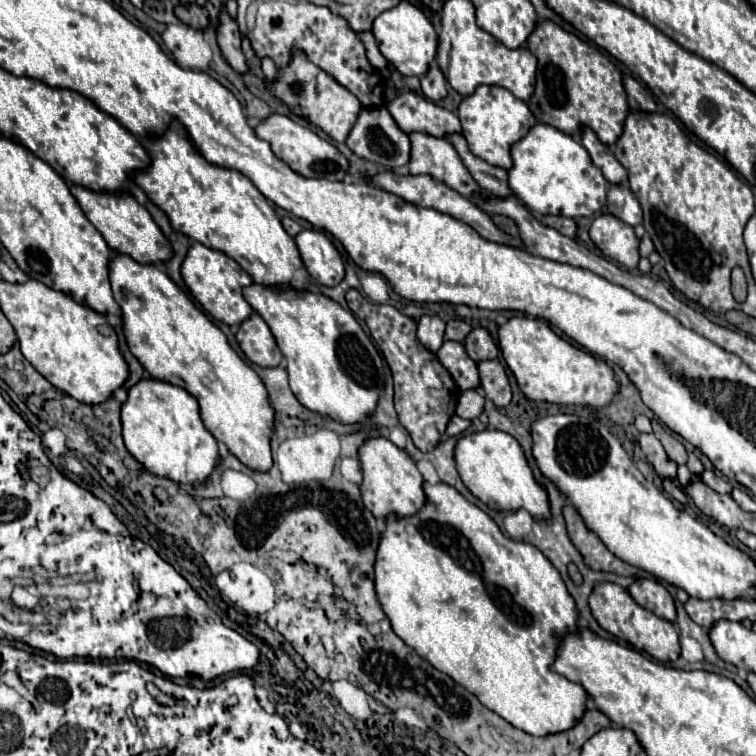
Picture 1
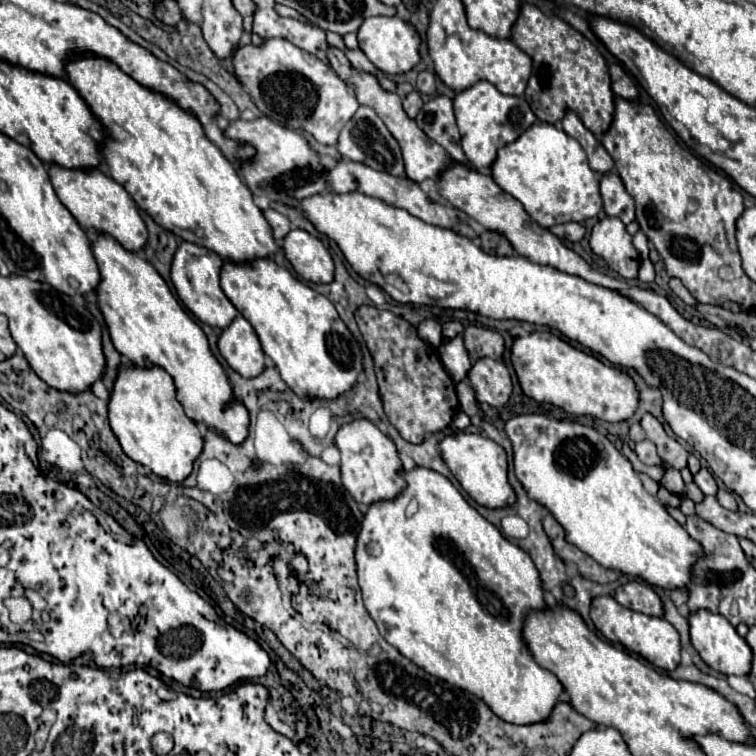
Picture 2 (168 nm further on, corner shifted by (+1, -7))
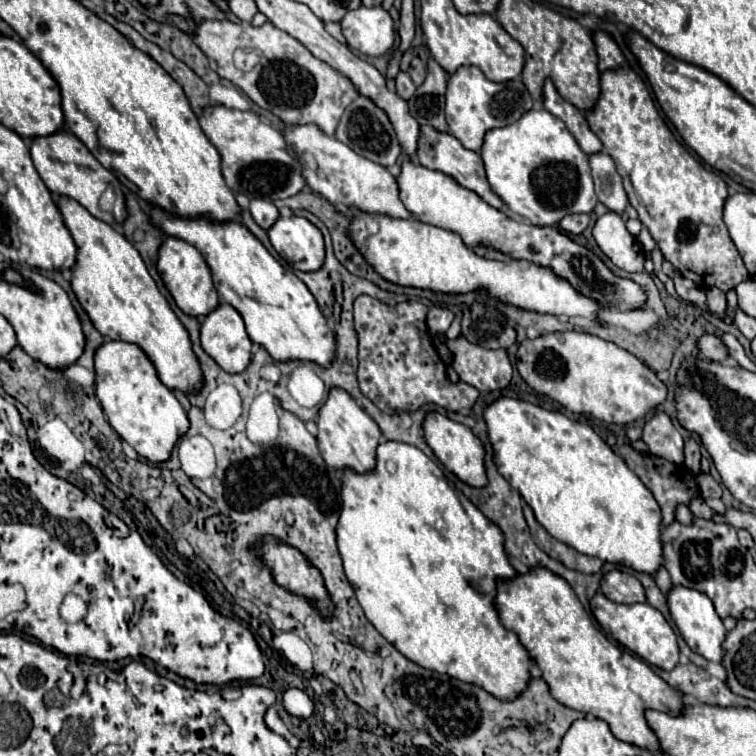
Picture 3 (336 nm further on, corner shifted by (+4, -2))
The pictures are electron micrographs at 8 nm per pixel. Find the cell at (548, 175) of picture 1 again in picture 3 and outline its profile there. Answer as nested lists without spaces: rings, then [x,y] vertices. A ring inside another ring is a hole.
[[[532,109],[524,113],[516,123],[488,131],[480,153],[492,191],[506,203],[510,213],[524,217],[532,225],[556,227],[564,215],[590,213],[598,203],[590,175],[588,155],[582,153],[580,145],[576,143],[574,135],[566,129],[566,125],[546,109]]]

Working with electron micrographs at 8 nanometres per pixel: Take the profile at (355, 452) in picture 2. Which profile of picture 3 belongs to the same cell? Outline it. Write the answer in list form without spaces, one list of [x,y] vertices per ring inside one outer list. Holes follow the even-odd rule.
[[[332,389],[328,401],[318,413],[318,447],[328,467],[344,471],[346,467],[356,473],[370,473],[376,469],[376,449],[382,441],[378,423],[356,405],[356,401],[342,389]]]

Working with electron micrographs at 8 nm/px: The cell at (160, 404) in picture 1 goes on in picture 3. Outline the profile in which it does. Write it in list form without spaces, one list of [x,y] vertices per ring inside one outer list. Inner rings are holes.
[[[110,341],[98,349],[94,363],[96,395],[112,429],[150,463],[168,461],[178,439],[188,433],[190,421],[174,393],[162,385],[148,355],[134,343]]]

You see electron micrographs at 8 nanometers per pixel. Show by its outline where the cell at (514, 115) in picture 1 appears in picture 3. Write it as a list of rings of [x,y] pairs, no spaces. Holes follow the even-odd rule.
[[[474,65],[458,69],[448,79],[446,121],[448,121],[450,133],[470,151],[480,151],[484,143],[484,135],[490,129],[506,127],[514,123],[524,113],[528,113],[532,107],[534,107],[534,101],[520,79],[506,81],[506,83],[494,83],[494,81],[488,81],[484,73]]]

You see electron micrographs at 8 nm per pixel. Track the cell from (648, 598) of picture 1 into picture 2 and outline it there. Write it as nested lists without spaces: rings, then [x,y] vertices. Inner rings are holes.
[[[637,580],[627,582],[615,590],[613,598],[629,610],[643,612],[647,616],[663,616],[663,606],[659,596],[645,582],[637,582]]]

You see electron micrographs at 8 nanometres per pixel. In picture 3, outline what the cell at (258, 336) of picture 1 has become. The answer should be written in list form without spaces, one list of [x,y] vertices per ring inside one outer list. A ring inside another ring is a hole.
[[[220,303],[204,317],[200,341],[226,373],[242,373],[252,361],[252,341],[246,335],[244,319],[228,303]]]

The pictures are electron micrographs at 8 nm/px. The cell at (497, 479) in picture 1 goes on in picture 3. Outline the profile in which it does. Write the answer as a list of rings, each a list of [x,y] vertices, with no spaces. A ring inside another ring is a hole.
[[[428,413],[424,421],[424,437],[434,455],[440,459],[440,463],[452,471],[460,481],[464,481],[470,487],[486,487],[488,477],[486,477],[486,461],[484,461],[484,445],[482,441],[472,433],[470,427],[456,423],[440,413]]]

